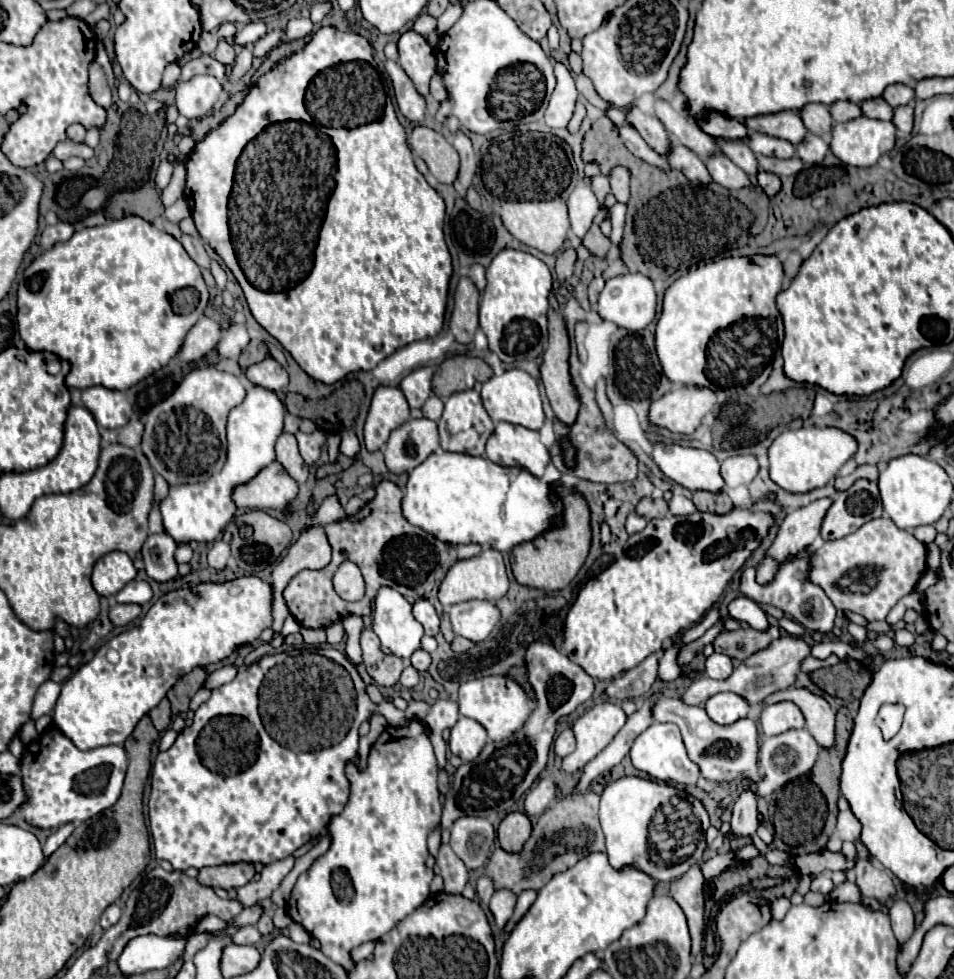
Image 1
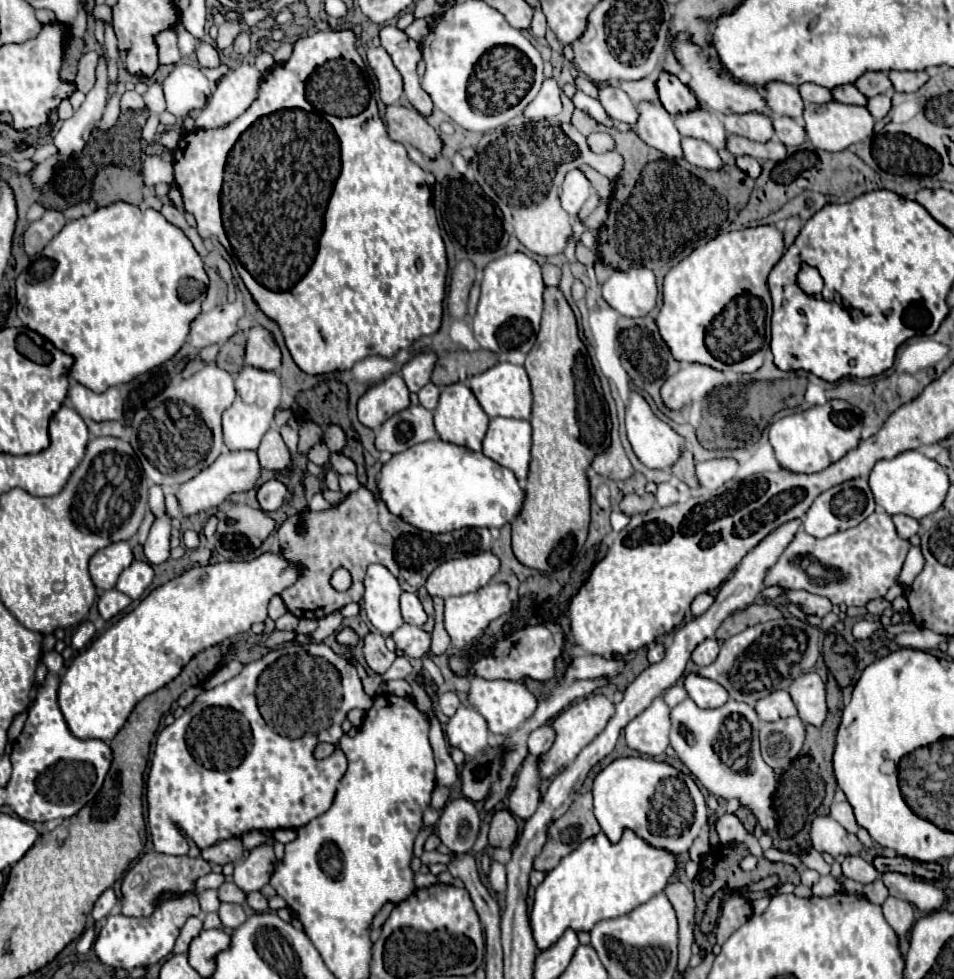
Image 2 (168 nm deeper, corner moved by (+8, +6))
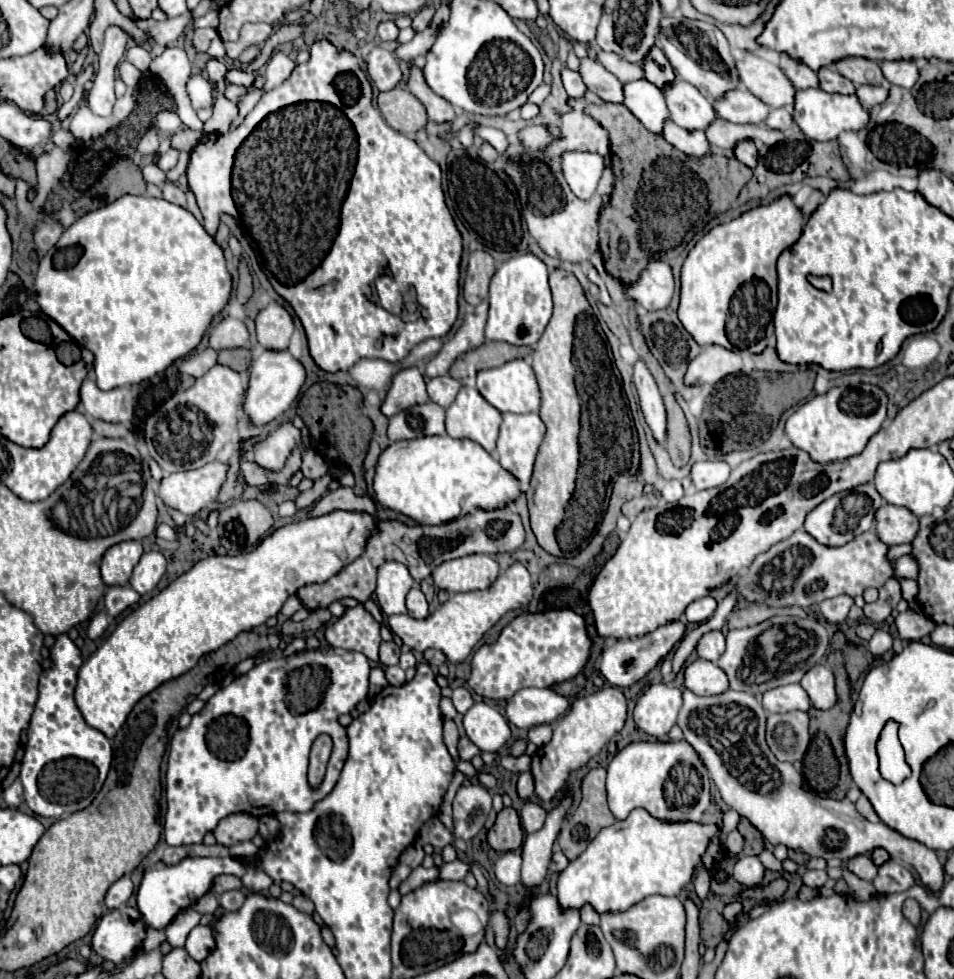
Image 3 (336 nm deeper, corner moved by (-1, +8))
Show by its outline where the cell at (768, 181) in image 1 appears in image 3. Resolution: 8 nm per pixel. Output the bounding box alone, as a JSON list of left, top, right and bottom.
[734,140,758,168]

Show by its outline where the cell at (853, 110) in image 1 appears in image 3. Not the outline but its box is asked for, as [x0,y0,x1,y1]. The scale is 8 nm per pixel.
[780,54,820,90]

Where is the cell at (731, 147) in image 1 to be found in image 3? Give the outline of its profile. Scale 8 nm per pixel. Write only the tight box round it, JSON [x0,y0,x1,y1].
[664,80,718,130]

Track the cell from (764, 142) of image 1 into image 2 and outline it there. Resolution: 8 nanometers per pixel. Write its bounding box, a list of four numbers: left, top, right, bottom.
[723,112,775,142]

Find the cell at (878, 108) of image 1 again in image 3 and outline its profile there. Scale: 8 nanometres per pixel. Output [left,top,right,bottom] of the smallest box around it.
[818,68,856,94]

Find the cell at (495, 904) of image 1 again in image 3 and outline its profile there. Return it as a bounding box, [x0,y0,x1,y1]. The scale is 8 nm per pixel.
[494,850,522,886]

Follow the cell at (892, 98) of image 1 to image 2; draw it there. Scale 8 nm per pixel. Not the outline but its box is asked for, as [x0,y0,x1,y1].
[853,72,893,98]

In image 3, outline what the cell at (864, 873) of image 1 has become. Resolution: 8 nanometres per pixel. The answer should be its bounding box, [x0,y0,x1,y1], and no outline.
[848,854,878,880]

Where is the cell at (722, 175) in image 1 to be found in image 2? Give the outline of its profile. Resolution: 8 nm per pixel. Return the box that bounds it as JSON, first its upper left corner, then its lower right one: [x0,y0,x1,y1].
[681,138,723,170]

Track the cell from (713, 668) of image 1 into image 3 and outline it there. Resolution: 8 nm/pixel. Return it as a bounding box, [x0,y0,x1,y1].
[696,632,726,662]

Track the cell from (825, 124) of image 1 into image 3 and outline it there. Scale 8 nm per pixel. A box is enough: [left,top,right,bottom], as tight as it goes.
[738,48,796,118]

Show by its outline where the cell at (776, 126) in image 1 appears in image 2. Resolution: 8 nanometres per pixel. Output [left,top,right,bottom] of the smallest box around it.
[669,34,769,114]

